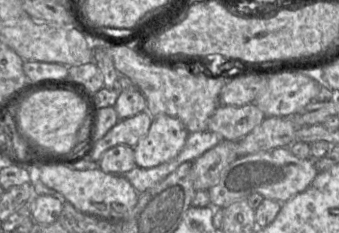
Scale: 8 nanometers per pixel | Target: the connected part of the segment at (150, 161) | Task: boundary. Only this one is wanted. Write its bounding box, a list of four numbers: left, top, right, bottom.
[134,115,189,168]

